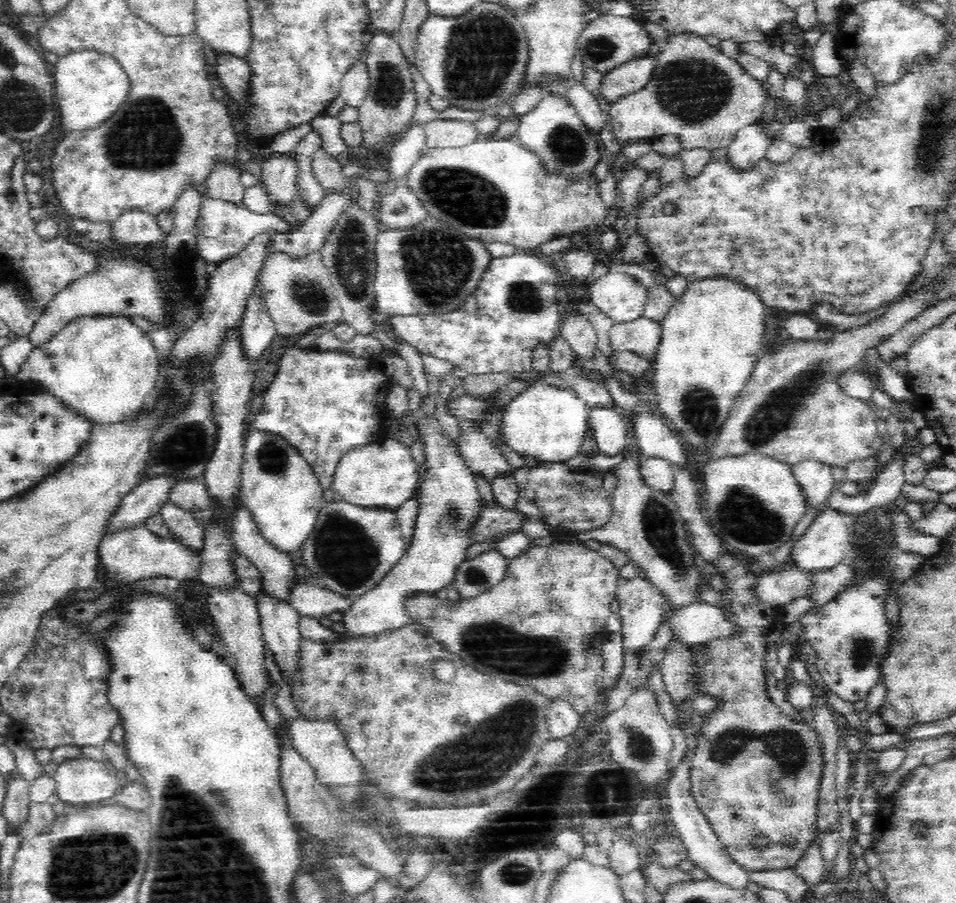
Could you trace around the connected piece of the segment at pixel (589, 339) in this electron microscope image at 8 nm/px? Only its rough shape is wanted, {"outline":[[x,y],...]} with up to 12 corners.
{"outline":[[577,312],[560,326],[559,335],[576,357],[593,359],[597,332]]}

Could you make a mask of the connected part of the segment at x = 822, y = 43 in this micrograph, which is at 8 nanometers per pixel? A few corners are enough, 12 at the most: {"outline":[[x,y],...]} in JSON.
{"outline":[[824,35],[814,48],[812,63],[829,81],[845,74],[835,36]]}

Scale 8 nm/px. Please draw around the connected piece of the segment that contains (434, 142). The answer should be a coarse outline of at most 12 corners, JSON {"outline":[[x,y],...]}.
{"outline":[[436,119],[423,126],[426,146],[477,141],[476,122]]}

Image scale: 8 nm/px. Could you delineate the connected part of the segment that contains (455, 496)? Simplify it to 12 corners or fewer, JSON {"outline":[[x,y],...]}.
{"outline":[[434,417],[415,539],[334,641],[412,624],[405,598],[454,585],[480,492]]}

